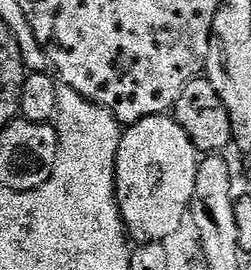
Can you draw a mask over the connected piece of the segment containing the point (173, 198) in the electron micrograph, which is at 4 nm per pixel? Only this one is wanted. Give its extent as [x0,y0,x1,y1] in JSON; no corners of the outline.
[116,115,201,242]

